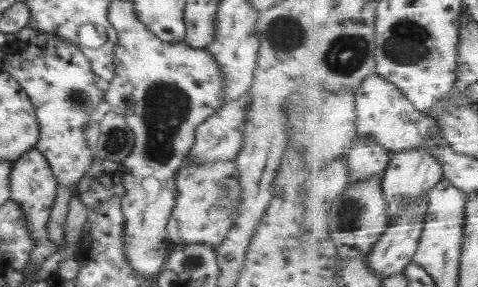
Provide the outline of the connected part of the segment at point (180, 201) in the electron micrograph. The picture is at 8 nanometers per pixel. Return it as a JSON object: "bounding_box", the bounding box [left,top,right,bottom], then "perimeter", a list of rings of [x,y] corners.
{"bounding_box":[167,160,243,250],"perimeter":[[[232,160],[182,165],[175,177],[176,202],[167,226],[169,240],[174,245],[203,244],[216,250],[239,215],[243,195],[239,180],[239,169]]]}

